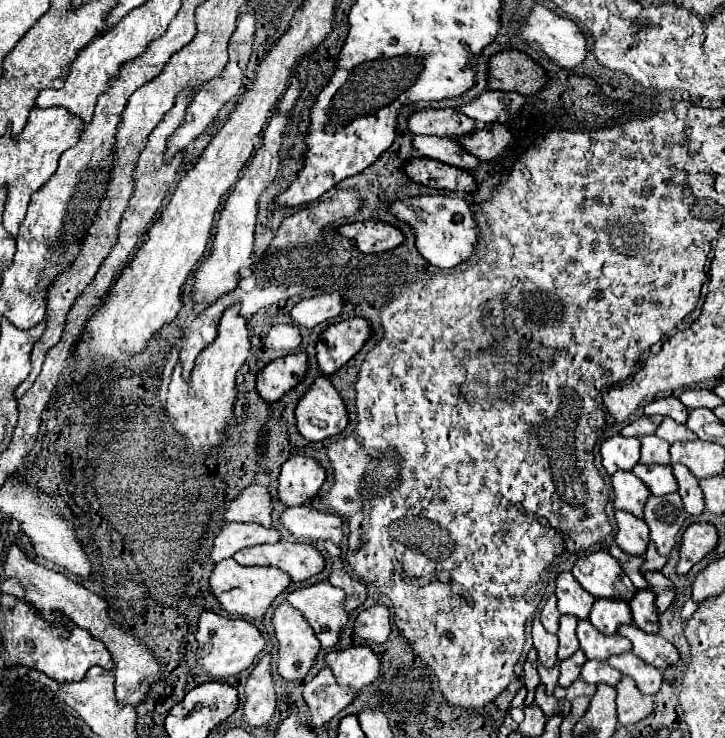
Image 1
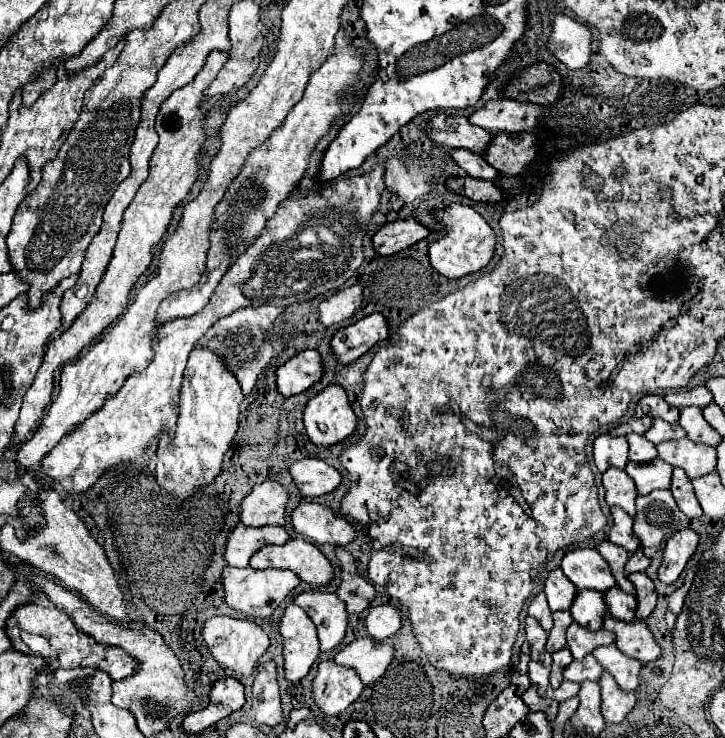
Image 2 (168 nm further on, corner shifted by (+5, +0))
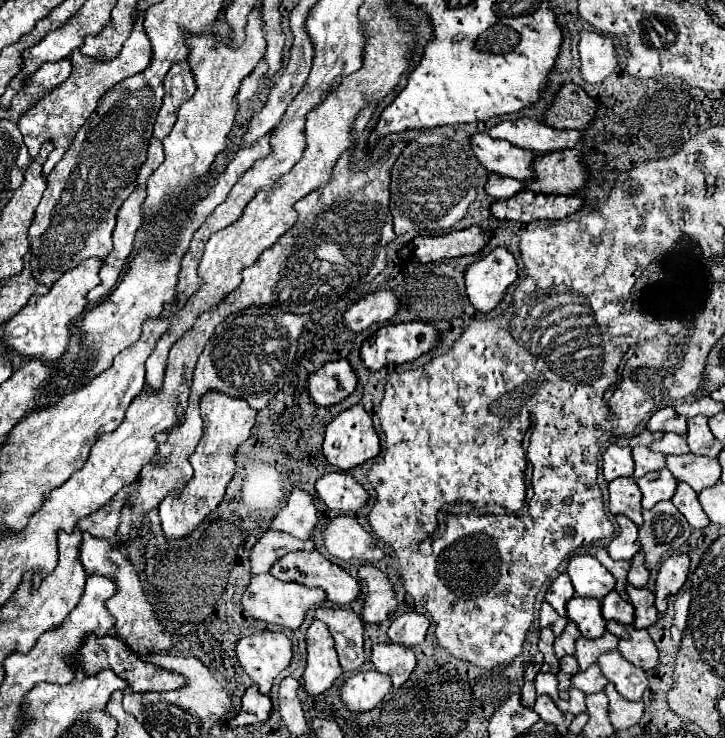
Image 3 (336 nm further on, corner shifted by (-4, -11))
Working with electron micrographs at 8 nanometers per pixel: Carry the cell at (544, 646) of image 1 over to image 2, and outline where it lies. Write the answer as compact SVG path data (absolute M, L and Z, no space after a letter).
M526 617L526 641L530 643L530 657L532 661L540 661L542 665L552 665L552 655L546 651L546 639L548 633L540 627L540 623L534 617Z

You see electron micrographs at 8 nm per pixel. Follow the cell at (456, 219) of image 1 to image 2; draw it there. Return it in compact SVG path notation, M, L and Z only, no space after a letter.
M462 203L442 205L436 209L436 221L442 223L444 235L430 243L428 259L430 259L430 265L440 275L444 275L448 279L458 279L462 275L480 271L494 255L496 235L492 231L492 227L470 205L462 205Z

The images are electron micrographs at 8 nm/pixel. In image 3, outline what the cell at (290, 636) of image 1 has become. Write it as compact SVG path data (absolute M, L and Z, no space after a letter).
M313 620L307 630L307 668L305 668L305 690L311 696L319 696L329 690L335 680L343 674L337 660L335 640L329 634L327 624Z

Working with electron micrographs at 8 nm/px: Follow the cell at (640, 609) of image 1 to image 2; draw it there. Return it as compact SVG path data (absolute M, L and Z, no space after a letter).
M614 587L610 589L610 593L604 593L606 597L606 605L608 605L608 613L620 621L636 621L636 597L624 593L622 589Z

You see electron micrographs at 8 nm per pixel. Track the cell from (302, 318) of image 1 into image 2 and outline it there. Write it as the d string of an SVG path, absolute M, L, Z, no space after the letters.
M354 285L338 291L318 305L318 321L322 325L334 325L354 315L362 303L362 285Z

